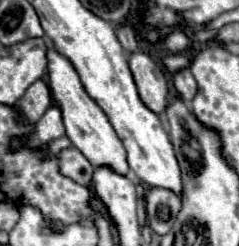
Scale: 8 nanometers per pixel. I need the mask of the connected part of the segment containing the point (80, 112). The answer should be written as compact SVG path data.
M48 47L46 51L46 59L48 59L48 85L54 97L54 103L60 107L62 111L62 119L64 119L64 127L66 127L66 135L72 141L74 147L78 147L82 151L82 155L96 167L96 165L108 165L114 171L120 171L122 175L128 173L128 163L126 163L126 151L120 143L120 139L116 137L108 117L104 115L104 111L98 107L98 103L86 93L74 65L62 55L58 53L54 47Z

